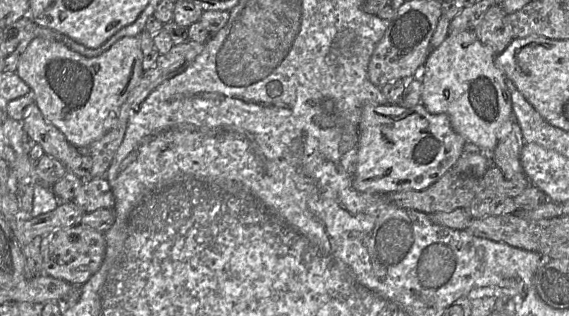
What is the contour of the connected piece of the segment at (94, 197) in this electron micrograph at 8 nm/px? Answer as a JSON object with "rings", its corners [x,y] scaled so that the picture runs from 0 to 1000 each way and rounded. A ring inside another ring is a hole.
{"rings":[[[174,560],[148,576],[127,639],[148,671],[162,671],[178,658],[199,661],[202,627],[186,563]]]}

